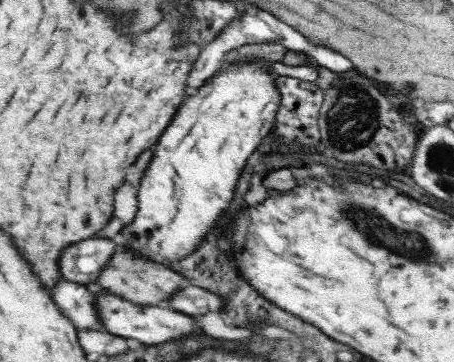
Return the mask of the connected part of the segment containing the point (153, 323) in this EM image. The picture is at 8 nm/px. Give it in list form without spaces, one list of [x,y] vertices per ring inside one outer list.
[[[104,291],[103,295],[96,298],[96,305],[98,305],[98,313],[100,313],[100,319],[102,319],[106,331],[120,337],[137,340],[148,346],[175,339],[184,340],[188,335],[201,329],[196,321],[190,319],[189,315],[180,313],[167,305],[142,305],[108,291]]]

